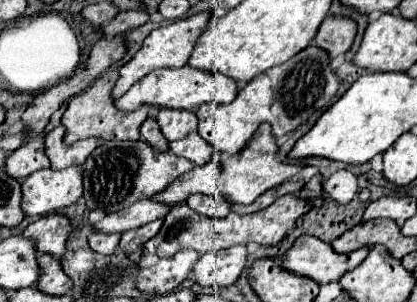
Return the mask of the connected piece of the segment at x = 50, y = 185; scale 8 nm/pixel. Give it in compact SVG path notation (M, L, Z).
M81 165L69 167L69 169L39 169L37 173L31 173L29 179L23 179L23 211L25 215L47 215L53 211L59 211L63 207L73 205L83 195L83 181L81 181Z

